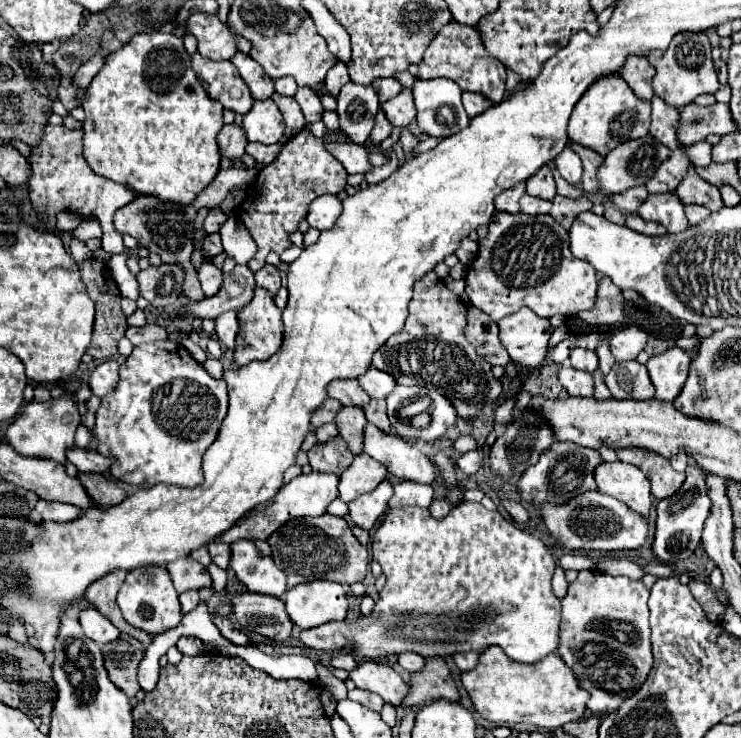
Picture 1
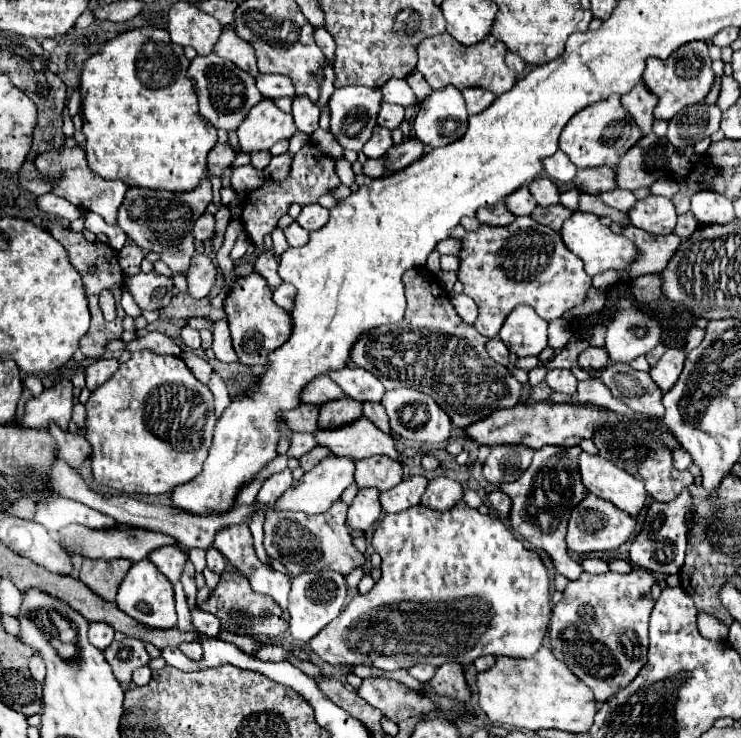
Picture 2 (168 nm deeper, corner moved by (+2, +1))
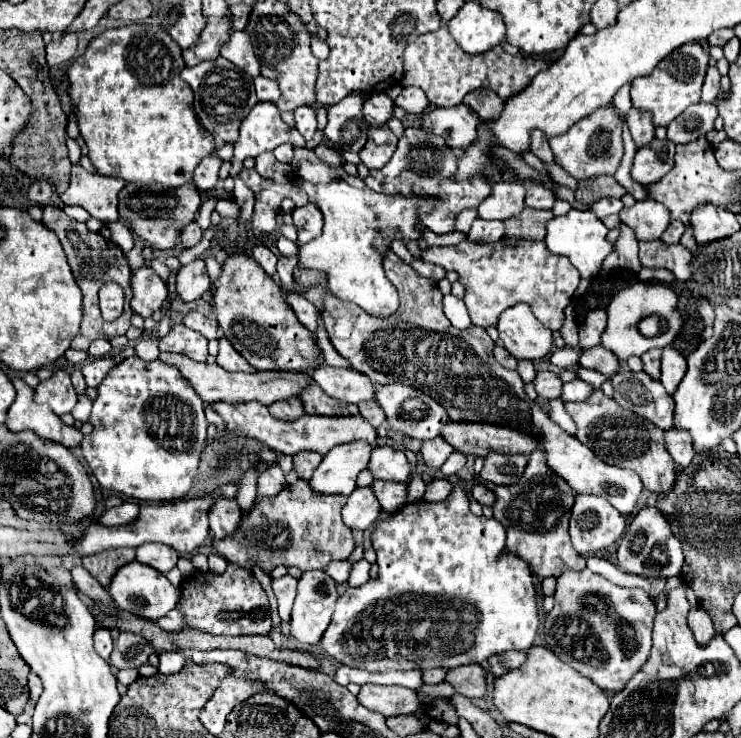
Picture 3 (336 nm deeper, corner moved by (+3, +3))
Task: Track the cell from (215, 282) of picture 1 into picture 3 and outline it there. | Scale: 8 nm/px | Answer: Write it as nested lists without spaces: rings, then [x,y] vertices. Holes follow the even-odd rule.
[[[202,257],[194,259],[190,265],[180,267],[178,277],[176,277],[176,289],[178,295],[184,301],[194,301],[200,299],[202,293],[210,287],[210,279],[208,279],[208,271],[206,271],[206,263]]]

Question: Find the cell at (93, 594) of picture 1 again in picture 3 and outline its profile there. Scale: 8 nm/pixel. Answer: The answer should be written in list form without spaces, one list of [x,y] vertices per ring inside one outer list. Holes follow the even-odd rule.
[[[118,549],[118,551],[104,551],[102,555],[90,555],[82,559],[82,565],[102,587],[108,587],[116,571],[134,559],[136,559],[134,549]]]

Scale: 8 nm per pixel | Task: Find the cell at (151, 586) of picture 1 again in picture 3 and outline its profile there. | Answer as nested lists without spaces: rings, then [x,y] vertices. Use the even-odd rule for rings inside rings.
[[[132,561],[126,567],[120,567],[118,575],[114,575],[114,579],[112,579],[110,587],[108,587],[108,593],[110,593],[110,597],[114,599],[114,603],[120,609],[124,609],[124,611],[128,611],[132,615],[150,619],[150,621],[156,621],[156,619],[164,617],[180,601],[180,589],[174,587],[166,579],[166,575],[162,575],[160,571],[148,567],[148,565],[140,563],[140,561]]]

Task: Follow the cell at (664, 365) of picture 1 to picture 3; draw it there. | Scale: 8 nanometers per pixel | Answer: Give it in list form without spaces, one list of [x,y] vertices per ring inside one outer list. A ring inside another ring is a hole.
[[[664,347],[662,353],[662,375],[660,381],[666,387],[666,391],[672,395],[678,387],[678,383],[682,381],[686,373],[686,359],[672,347]]]

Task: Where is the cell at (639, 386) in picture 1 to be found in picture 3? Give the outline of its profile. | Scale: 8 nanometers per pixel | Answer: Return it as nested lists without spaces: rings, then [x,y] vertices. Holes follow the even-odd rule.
[[[618,371],[610,377],[614,385],[614,399],[620,407],[634,411],[650,423],[668,431],[672,427],[674,399],[666,393],[660,381],[640,371]]]

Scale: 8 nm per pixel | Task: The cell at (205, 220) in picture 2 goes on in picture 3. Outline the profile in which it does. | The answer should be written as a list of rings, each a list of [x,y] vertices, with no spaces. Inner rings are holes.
[[[192,221],[190,225],[186,225],[184,229],[182,229],[182,233],[180,233],[180,239],[182,239],[182,245],[184,247],[194,247],[194,245],[198,245],[200,241],[202,241],[202,229],[200,229],[200,225],[196,223],[196,221]]]

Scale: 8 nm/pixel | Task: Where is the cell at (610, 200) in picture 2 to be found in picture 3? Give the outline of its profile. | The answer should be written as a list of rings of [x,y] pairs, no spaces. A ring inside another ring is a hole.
[[[598,199],[598,201],[594,201],[594,203],[590,205],[590,211],[592,211],[596,217],[604,219],[604,217],[608,217],[608,215],[618,215],[618,213],[622,211],[622,207],[624,207],[624,203],[622,203],[620,199]]]

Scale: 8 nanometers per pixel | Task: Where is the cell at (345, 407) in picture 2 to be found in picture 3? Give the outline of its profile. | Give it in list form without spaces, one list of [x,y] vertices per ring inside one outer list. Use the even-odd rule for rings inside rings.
[[[312,383],[306,391],[302,391],[300,395],[302,403],[304,403],[304,411],[310,415],[356,415],[358,407],[352,403],[342,403],[338,399],[332,399],[330,395],[326,395],[316,383]]]

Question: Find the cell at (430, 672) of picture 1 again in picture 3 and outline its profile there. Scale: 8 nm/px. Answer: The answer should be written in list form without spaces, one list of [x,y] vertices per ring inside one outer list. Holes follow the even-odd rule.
[[[462,665],[462,667],[450,669],[446,673],[444,681],[450,683],[456,693],[470,697],[470,699],[484,697],[484,693],[486,693],[484,669],[480,665]]]

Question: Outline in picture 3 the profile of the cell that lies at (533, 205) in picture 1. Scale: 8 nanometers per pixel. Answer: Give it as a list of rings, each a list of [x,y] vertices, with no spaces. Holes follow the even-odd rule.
[[[498,181],[492,185],[492,193],[478,205],[478,217],[506,221],[526,207],[524,195],[526,189],[520,181]]]

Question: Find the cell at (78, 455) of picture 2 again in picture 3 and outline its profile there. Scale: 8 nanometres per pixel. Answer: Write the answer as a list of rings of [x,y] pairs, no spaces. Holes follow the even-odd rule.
[[[22,379],[12,381],[16,387],[16,399],[8,409],[8,419],[6,427],[10,431],[22,431],[22,429],[32,429],[34,433],[42,435],[44,439],[52,439],[56,443],[62,443],[68,449],[80,447],[84,435],[76,427],[68,427],[60,421],[60,417],[50,411],[50,407],[42,407],[34,403],[32,395],[34,389],[28,387]]]

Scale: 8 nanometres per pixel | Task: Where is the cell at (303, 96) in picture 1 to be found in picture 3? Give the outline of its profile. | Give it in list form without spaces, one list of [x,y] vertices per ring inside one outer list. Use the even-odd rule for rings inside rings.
[[[302,105],[294,109],[294,115],[296,115],[296,129],[304,135],[304,139],[312,139],[316,131],[316,111],[308,105]]]

